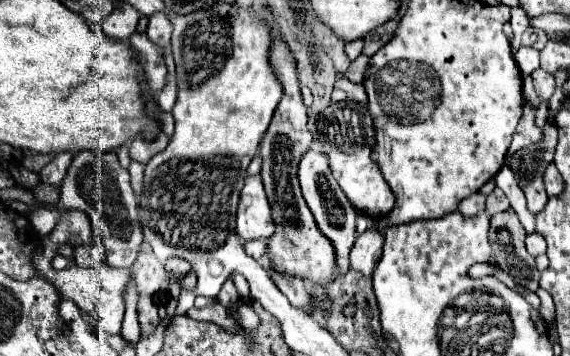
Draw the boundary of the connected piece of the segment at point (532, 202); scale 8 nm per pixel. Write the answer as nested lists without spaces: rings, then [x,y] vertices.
[[[524,149],[524,151],[518,151],[510,157],[510,169],[516,175],[516,181],[526,195],[528,211],[534,215],[540,213],[548,201],[548,195],[542,185],[544,163],[532,155],[532,149],[530,151]]]

